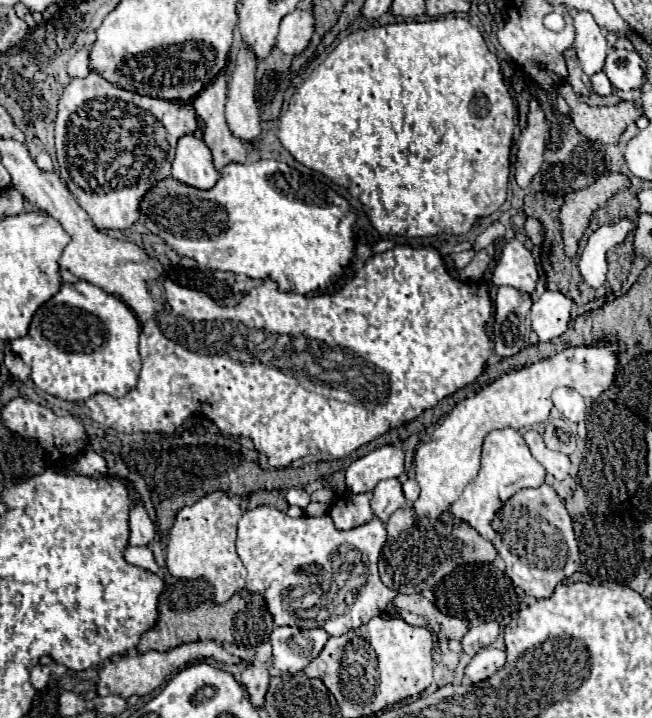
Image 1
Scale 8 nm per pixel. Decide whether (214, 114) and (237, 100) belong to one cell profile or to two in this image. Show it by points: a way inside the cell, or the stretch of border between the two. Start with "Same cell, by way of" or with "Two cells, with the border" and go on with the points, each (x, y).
Two cells, with the border (229, 79), (225, 117), (233, 135), (238, 136), (247, 145)

